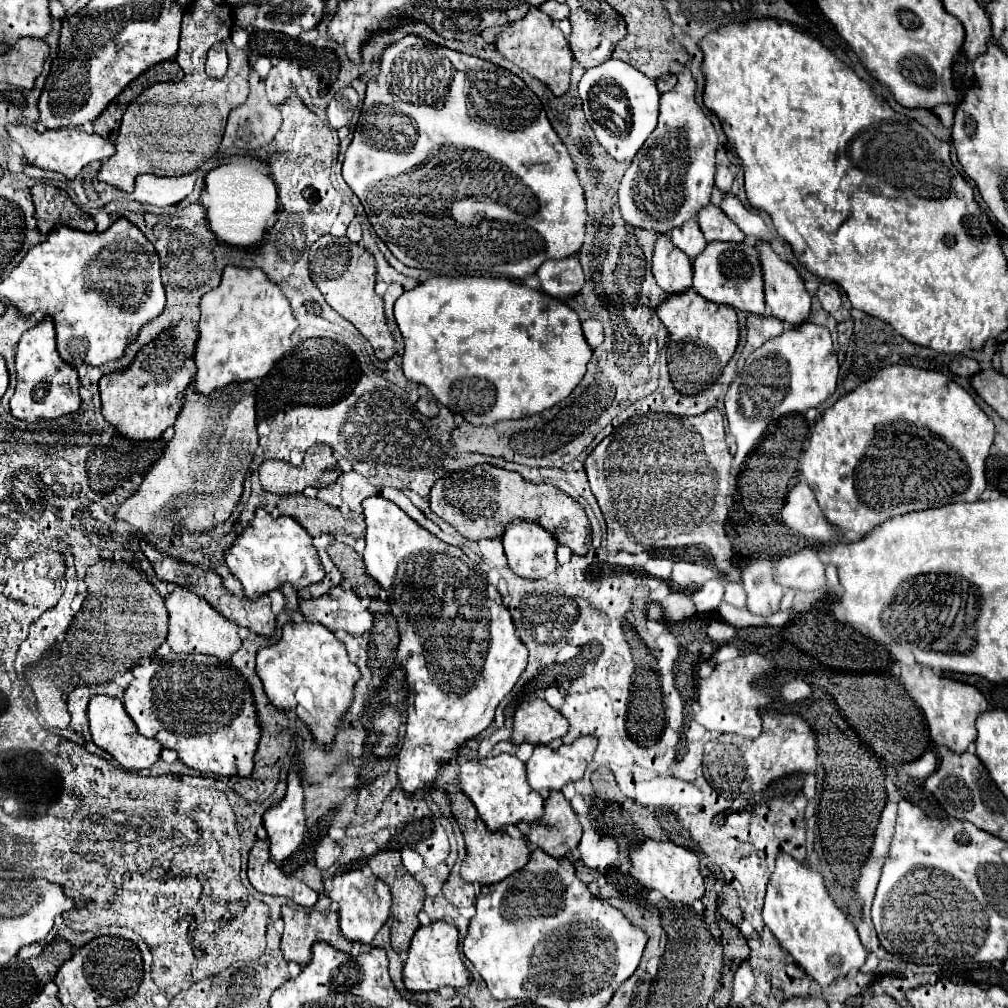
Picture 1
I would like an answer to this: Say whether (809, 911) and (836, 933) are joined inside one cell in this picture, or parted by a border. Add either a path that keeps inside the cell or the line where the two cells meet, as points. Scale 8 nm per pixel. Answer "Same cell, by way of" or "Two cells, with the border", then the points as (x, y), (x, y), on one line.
Same cell, by way of (823, 919)

